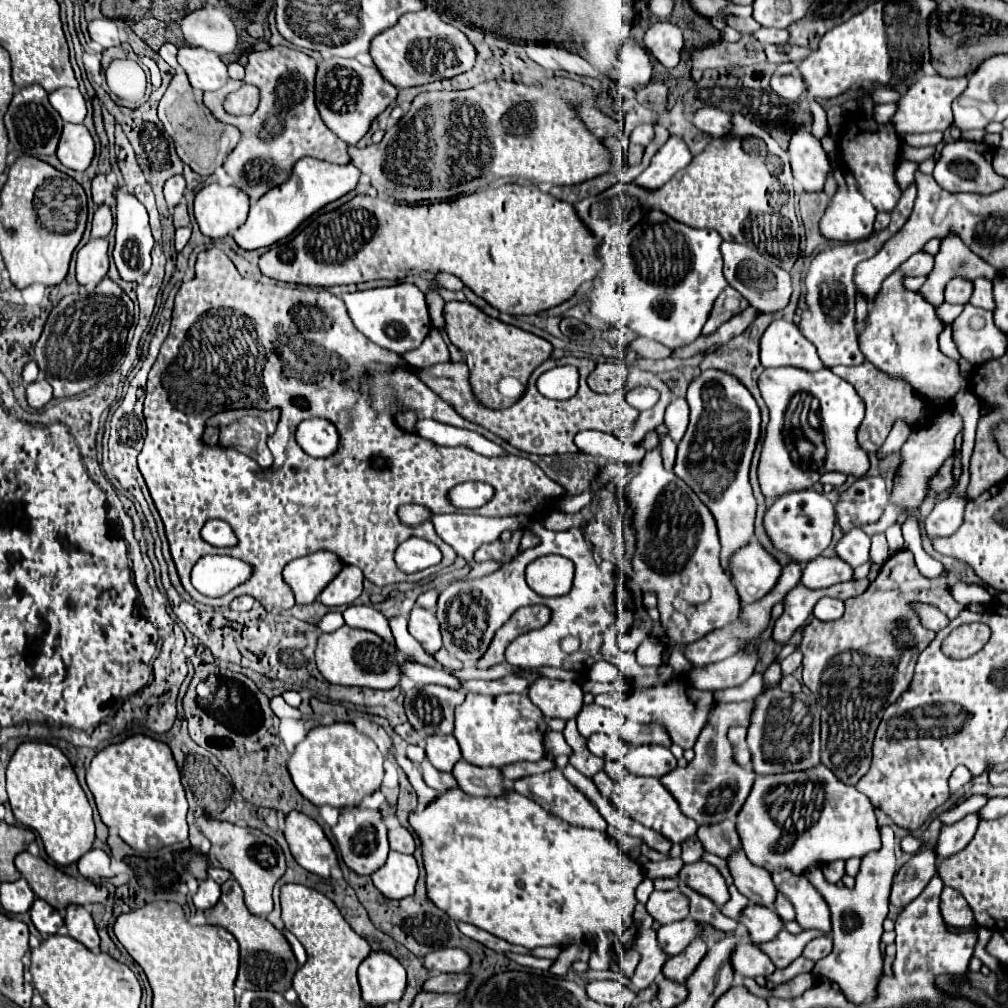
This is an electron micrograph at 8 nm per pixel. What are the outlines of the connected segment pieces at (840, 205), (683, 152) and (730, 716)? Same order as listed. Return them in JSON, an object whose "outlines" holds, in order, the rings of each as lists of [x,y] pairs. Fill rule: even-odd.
{"outlines":[[[[837,168],[835,180],[839,188],[821,218],[821,234],[841,242],[855,242],[871,236],[877,210],[859,194],[851,174]]],[[[671,136],[653,156],[651,166],[639,178],[635,178],[635,182],[649,190],[657,190],[665,182],[669,182],[675,172],[689,166],[691,160],[693,160],[693,154],[685,144],[685,140],[681,136]]],[[[755,672],[740,686],[715,691],[714,700],[716,704],[713,708],[713,714],[709,716],[709,726],[705,726],[705,730],[701,730],[701,734],[695,742],[695,760],[683,770],[683,776],[663,776],[661,778],[661,784],[673,794],[673,798],[681,806],[681,812],[687,818],[695,820],[697,826],[711,826],[711,824],[717,824],[717,822],[723,822],[723,820],[735,820],[741,806],[745,804],[745,800],[751,792],[755,774],[753,774],[751,768],[741,768],[733,762],[733,748],[731,748],[731,742],[727,740],[727,730],[733,726],[733,722],[747,721],[747,726],[749,726],[749,718],[754,706],[753,698],[762,692],[763,686],[762,674]]]]}

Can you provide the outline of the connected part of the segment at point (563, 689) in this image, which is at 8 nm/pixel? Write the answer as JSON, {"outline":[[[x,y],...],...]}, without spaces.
{"outline":[[[539,678],[529,686],[529,698],[547,718],[571,720],[583,708],[583,690],[571,680]]]}

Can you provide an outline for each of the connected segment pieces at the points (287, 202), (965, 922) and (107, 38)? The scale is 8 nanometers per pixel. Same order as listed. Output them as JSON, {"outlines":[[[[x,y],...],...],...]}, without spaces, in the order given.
{"outlines":[[[[301,158],[295,164],[289,182],[269,190],[265,196],[261,196],[251,206],[247,222],[239,230],[233,232],[233,240],[243,250],[267,248],[267,246],[291,236],[305,218],[309,218],[323,206],[327,206],[329,202],[335,202],[341,196],[345,196],[347,192],[351,192],[357,186],[357,180],[359,180],[359,170],[353,164],[337,166],[337,164],[329,164],[329,162],[315,160],[315,158]]],[[[947,886],[941,892],[941,914],[949,926],[955,926],[955,928],[975,926],[975,916],[969,904],[965,902],[965,898],[957,890],[951,890]]],[[[101,18],[101,20],[89,22],[89,34],[103,48],[111,48],[111,46],[119,46],[121,44],[119,26],[109,18]]]]}

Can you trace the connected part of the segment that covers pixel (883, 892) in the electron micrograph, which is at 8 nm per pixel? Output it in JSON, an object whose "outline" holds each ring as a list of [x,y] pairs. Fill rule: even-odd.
{"outline":[[[889,826],[879,828],[881,830],[881,850],[871,852],[861,858],[861,870],[857,874],[857,884],[853,890],[839,888],[835,884],[829,884],[825,880],[817,880],[815,868],[809,868],[805,876],[809,882],[823,894],[825,902],[831,908],[831,924],[833,924],[833,942],[835,948],[827,958],[821,958],[815,964],[815,976],[817,978],[829,978],[839,984],[845,998],[853,1004],[863,1004],[877,998],[877,984],[883,976],[883,954],[881,954],[881,934],[883,934],[883,920],[887,918],[887,906],[889,906],[889,892],[891,882],[897,872],[897,860],[895,860],[895,840],[893,830]]]}

